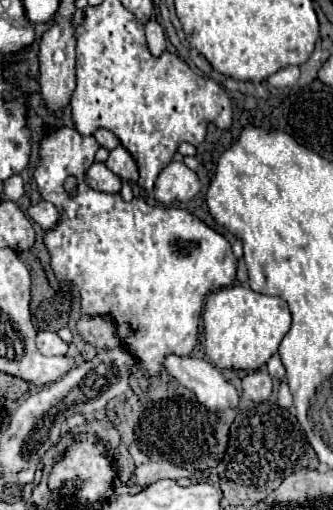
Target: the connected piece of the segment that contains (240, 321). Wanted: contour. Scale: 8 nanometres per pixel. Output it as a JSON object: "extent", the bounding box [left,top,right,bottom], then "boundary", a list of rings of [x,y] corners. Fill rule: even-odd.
{"extent":[203,286,291,370],"boundary":[[[229,286],[207,296],[203,312],[205,354],[217,368],[259,370],[277,354],[283,336],[291,328],[287,304],[277,296],[253,292],[249,286]]]}

